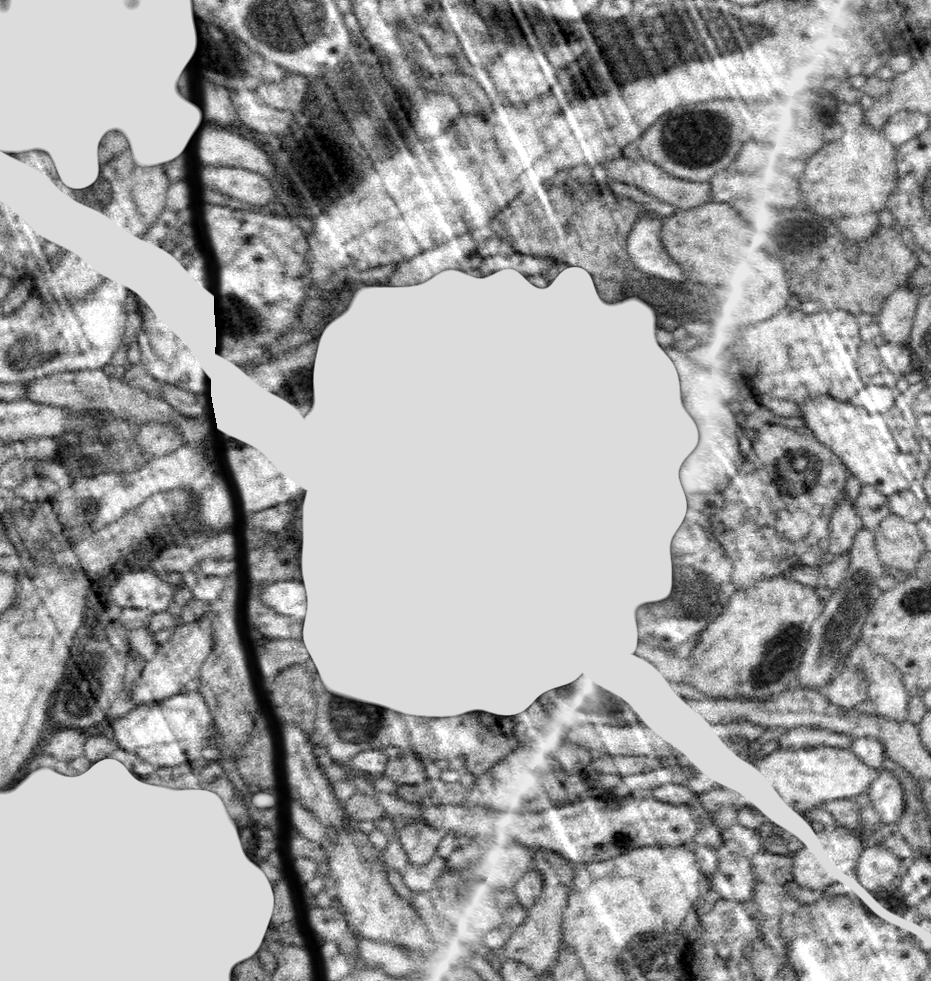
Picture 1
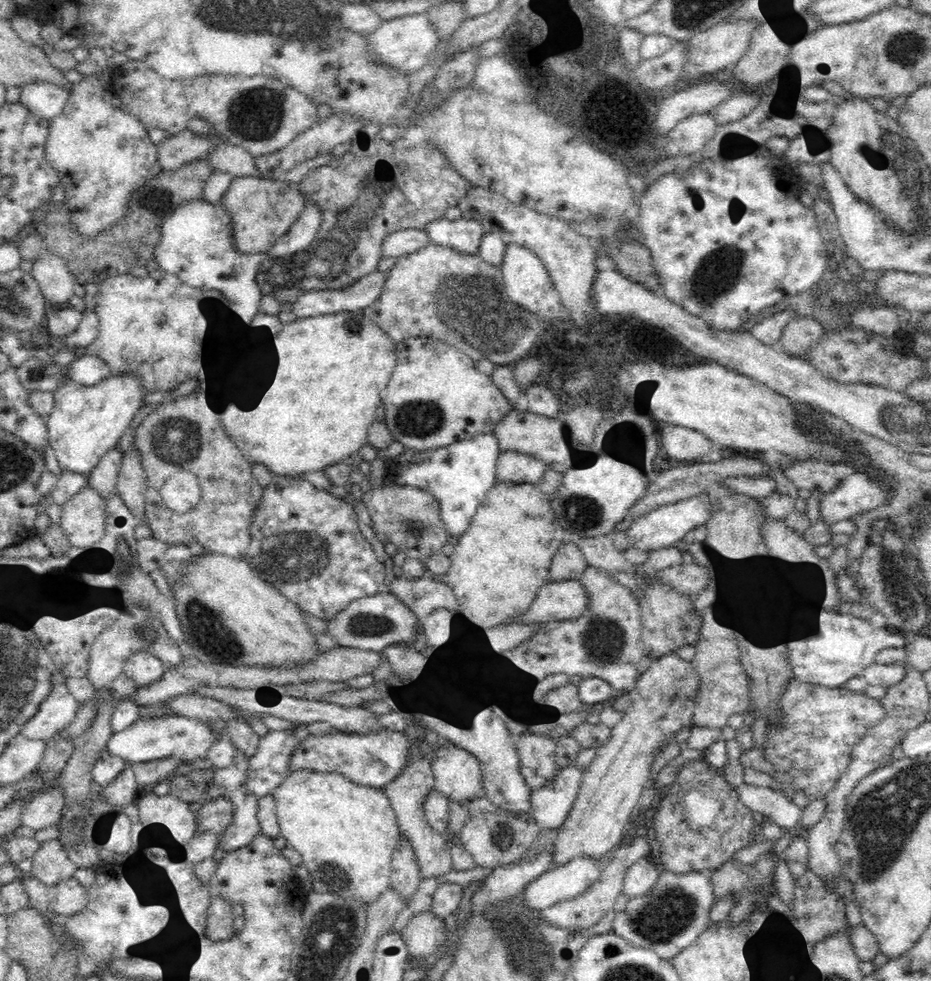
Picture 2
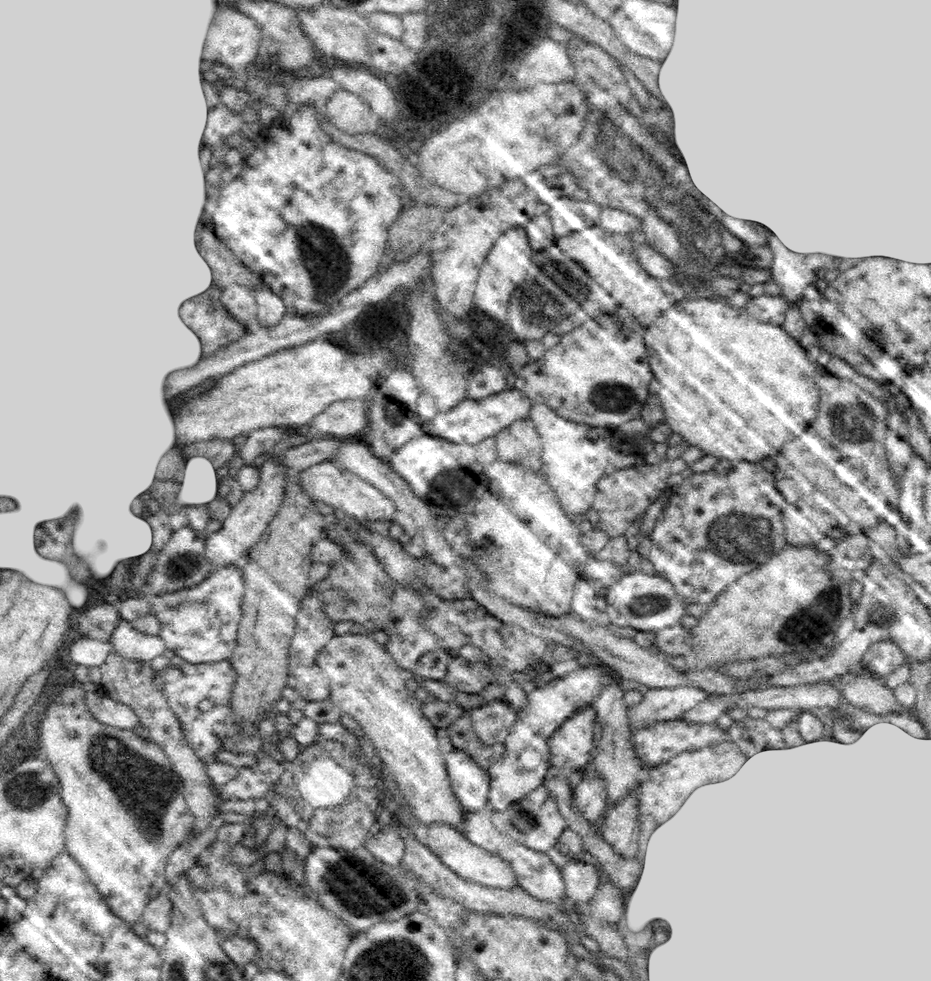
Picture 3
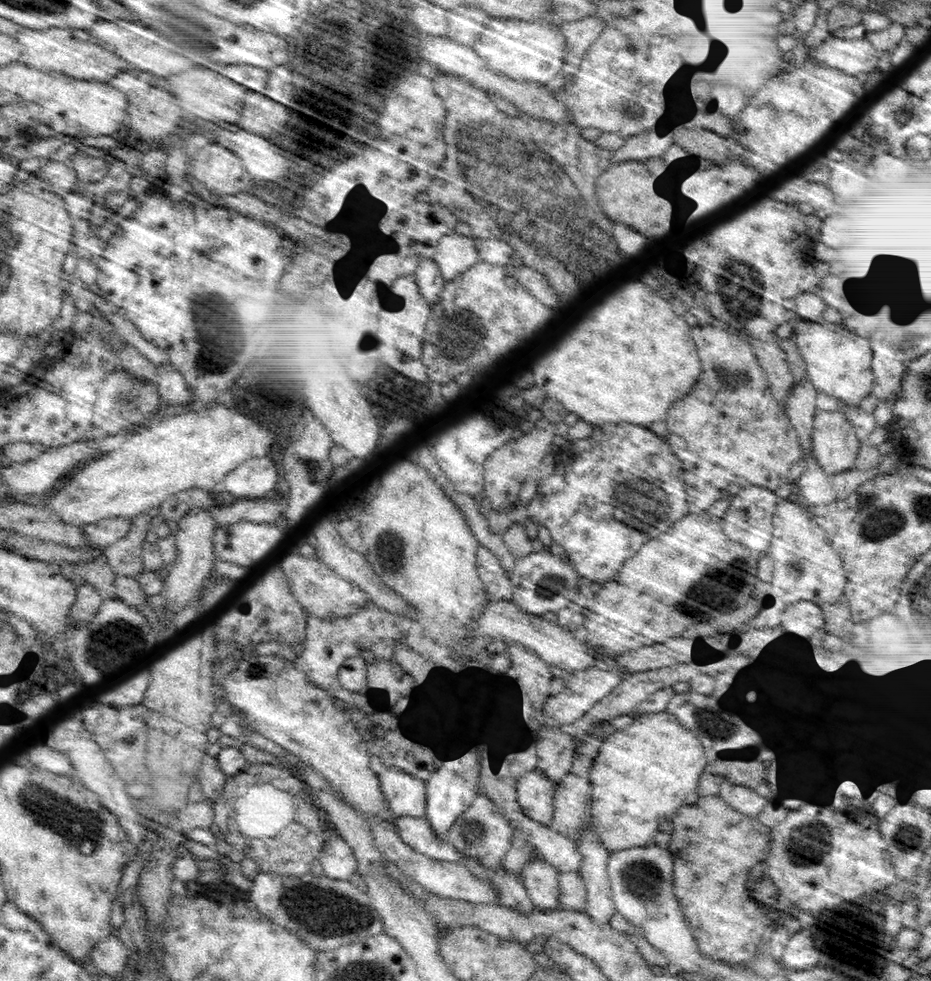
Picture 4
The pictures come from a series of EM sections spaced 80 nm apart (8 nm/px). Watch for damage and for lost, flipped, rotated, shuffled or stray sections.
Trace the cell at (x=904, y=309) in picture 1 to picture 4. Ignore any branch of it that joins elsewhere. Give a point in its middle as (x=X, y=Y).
(x=848, y=183)

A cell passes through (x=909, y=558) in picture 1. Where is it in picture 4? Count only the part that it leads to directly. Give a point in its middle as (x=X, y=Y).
(x=835, y=445)

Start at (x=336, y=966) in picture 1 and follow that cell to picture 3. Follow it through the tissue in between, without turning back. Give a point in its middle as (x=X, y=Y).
(x=387, y=847)

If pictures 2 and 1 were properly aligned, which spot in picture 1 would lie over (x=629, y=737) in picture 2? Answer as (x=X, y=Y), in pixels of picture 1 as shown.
(x=333, y=811)

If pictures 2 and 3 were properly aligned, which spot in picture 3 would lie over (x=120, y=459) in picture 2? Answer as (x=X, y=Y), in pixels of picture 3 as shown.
(x=911, y=444)

